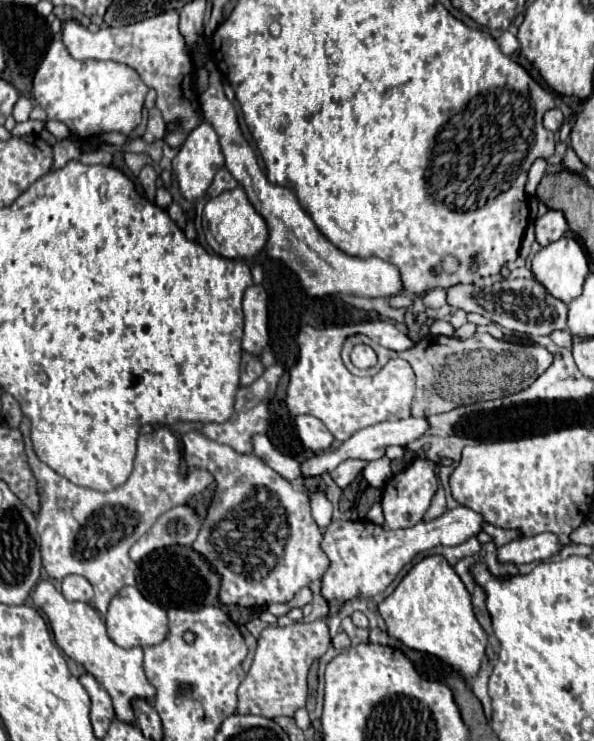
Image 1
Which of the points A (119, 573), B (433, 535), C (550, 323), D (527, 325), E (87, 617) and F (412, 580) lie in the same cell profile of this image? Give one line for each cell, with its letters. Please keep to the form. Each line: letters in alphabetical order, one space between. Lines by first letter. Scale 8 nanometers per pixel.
A
B
C D
E
F

